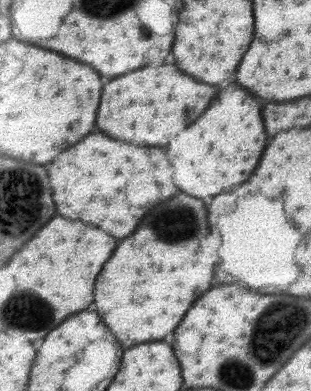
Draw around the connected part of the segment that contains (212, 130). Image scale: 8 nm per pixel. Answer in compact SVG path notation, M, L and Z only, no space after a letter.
M254 94L252 104L244 102L230 102L228 104L214 104L204 112L200 120L196 120L190 128L182 130L178 138L166 146L166 158L176 168L178 186L182 192L190 192L190 196L208 198L230 190L236 184L246 182L260 164L264 148L268 146L268 134L262 120L262 106L256 102Z

